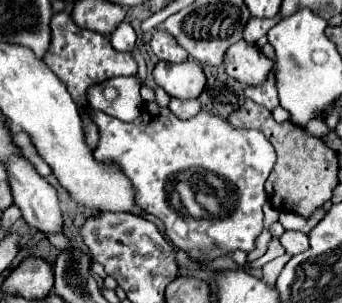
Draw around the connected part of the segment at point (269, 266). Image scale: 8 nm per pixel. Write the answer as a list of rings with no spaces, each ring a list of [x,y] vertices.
[[[283,254],[283,256],[271,260],[271,262],[267,262],[267,264],[263,266],[263,280],[265,280],[269,286],[275,286],[275,280],[277,280],[279,272],[283,270],[283,266],[285,266],[285,262],[287,262],[289,258],[291,258],[291,256]]]

